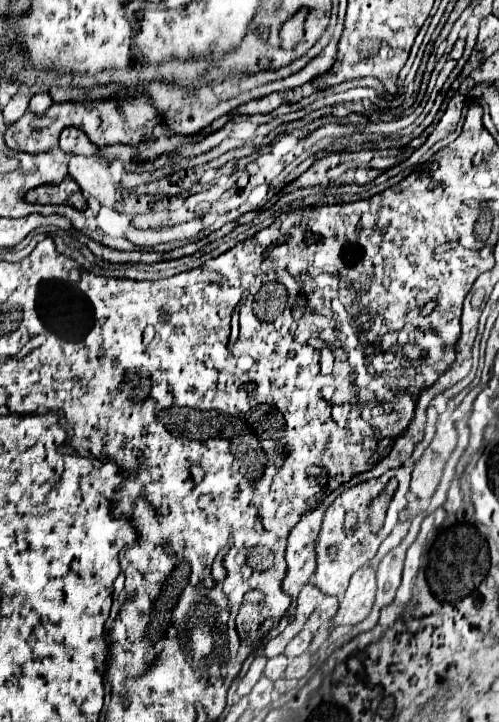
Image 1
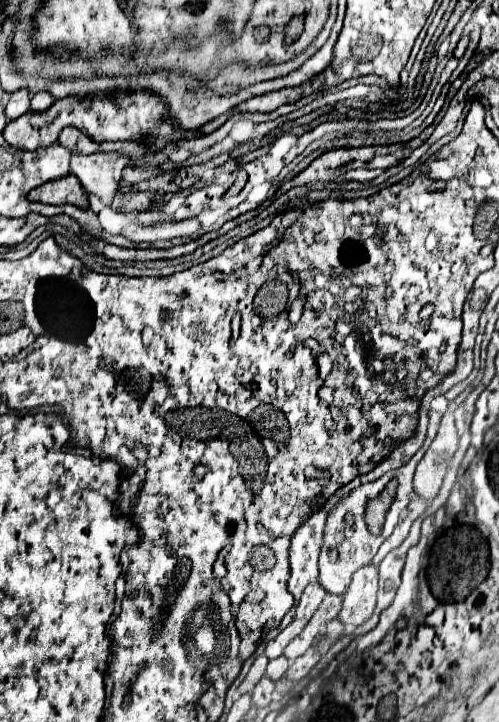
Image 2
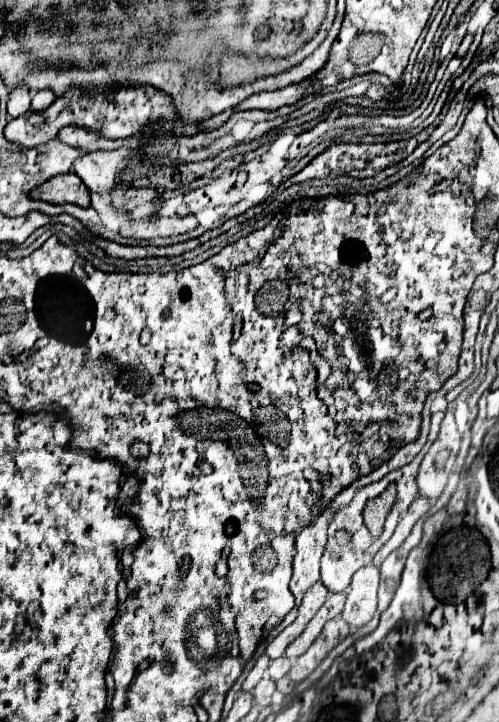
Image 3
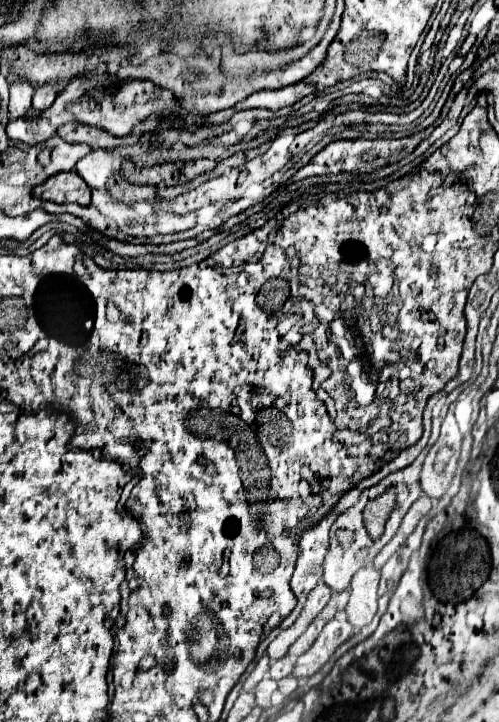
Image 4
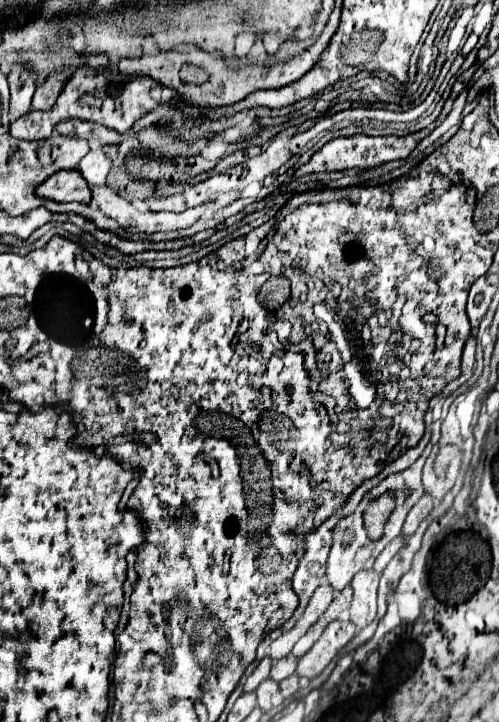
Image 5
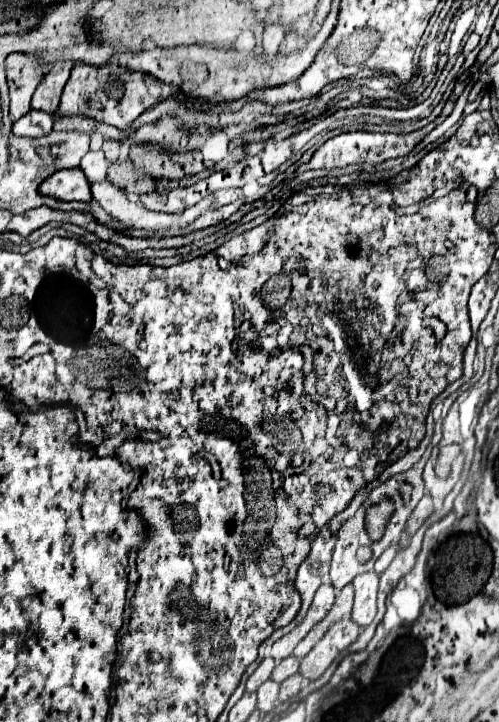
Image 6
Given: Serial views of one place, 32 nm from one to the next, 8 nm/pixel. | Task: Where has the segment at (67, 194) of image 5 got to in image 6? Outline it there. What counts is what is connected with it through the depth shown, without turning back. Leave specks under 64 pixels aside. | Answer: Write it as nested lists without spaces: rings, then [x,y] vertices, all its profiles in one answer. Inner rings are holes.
[[[80,168],[74,170],[58,170],[54,172],[50,178],[46,178],[38,192],[42,196],[50,196],[56,200],[78,200],[78,202],[90,202],[90,184],[88,180],[84,180],[84,174],[80,172]]]

